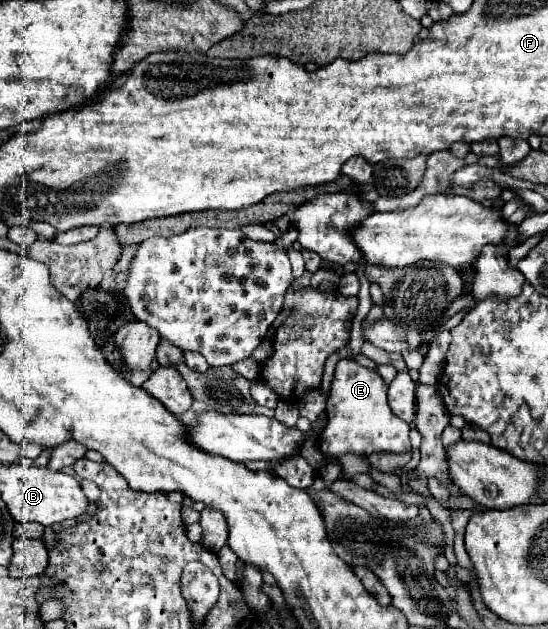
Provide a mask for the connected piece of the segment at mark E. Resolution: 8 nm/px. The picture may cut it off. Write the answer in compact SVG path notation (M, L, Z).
M342 358L336 364L334 382L326 406L328 424L320 436L320 450L326 458L336 460L340 464L340 458L346 454L368 458L370 454L378 452L404 454L412 450L408 436L410 426L392 414L386 390L388 386L376 370L368 370L352 358Z

